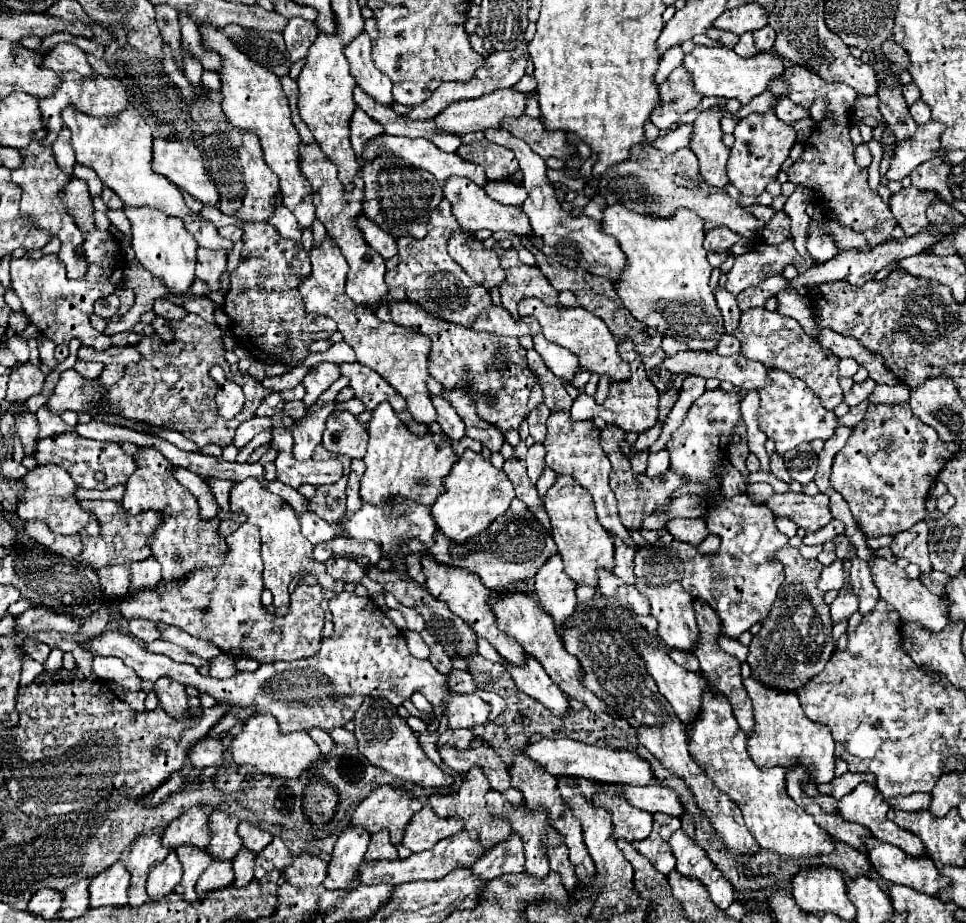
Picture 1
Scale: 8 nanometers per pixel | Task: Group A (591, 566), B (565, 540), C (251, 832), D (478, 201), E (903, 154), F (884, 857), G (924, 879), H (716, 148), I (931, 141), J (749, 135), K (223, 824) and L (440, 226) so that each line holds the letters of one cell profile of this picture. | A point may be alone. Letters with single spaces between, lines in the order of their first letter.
A B
C
D
E I
F G
H
J
K
L

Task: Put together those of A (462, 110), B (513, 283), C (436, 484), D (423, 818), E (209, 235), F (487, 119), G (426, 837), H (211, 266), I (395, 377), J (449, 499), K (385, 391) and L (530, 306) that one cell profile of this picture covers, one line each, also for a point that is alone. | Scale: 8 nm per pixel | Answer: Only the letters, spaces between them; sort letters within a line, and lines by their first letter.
A F
B
C
D G
E
H
I
J
K
L

